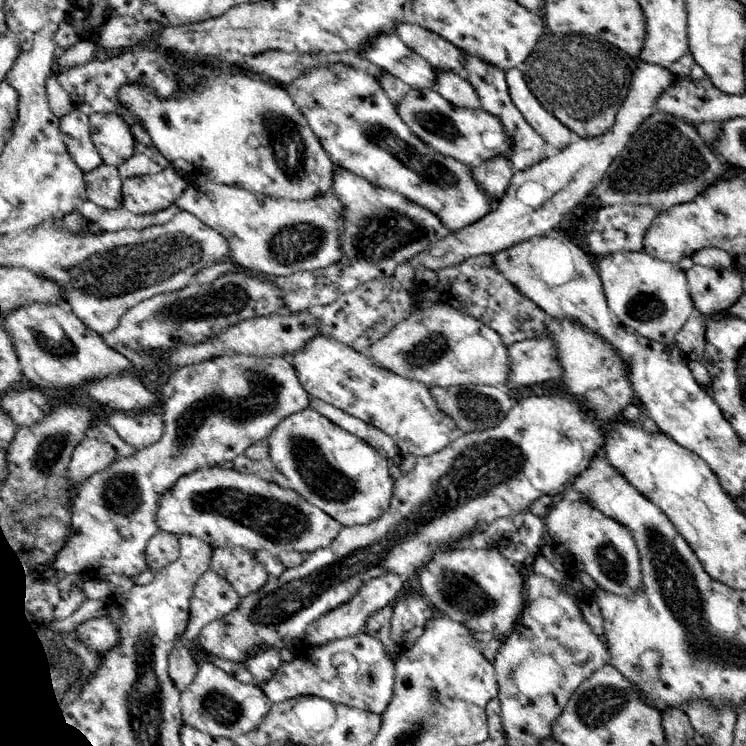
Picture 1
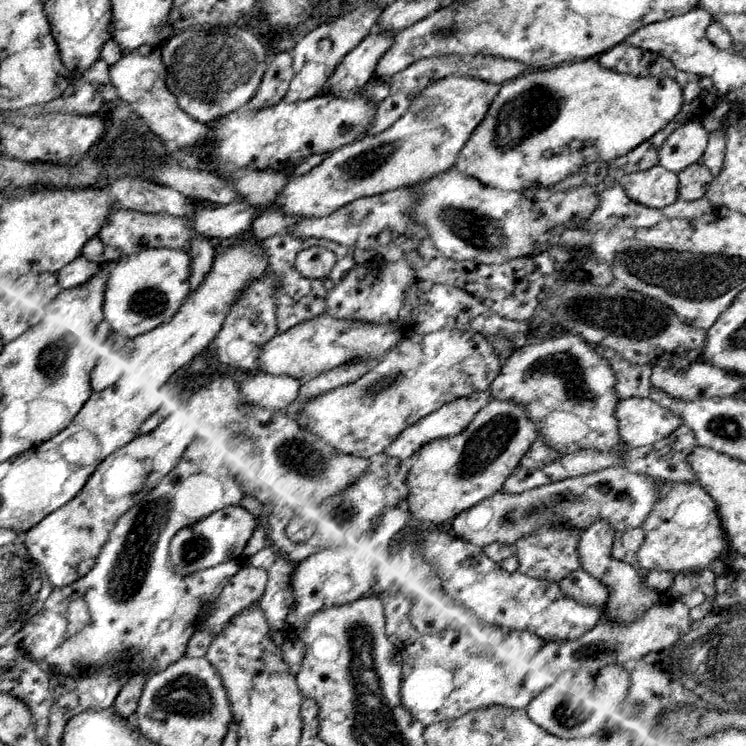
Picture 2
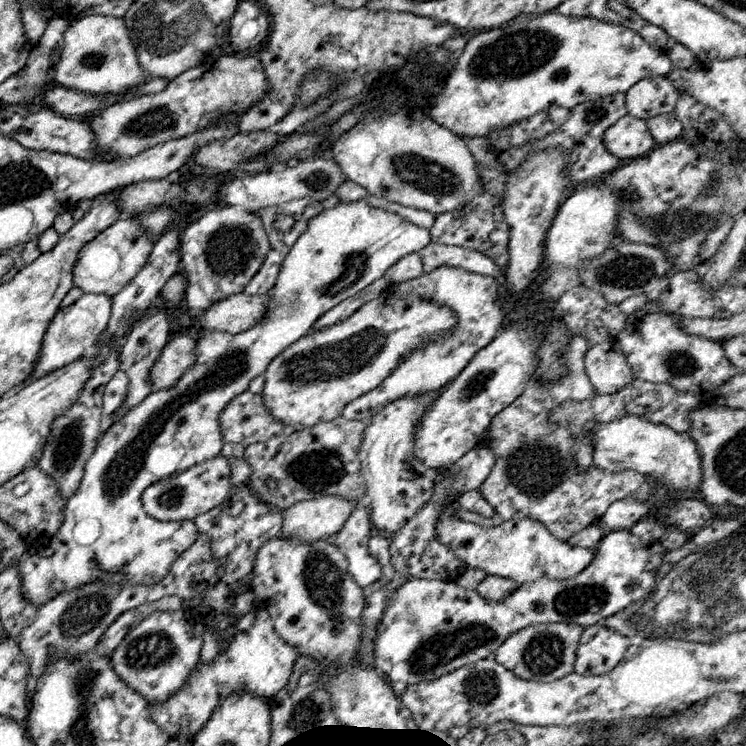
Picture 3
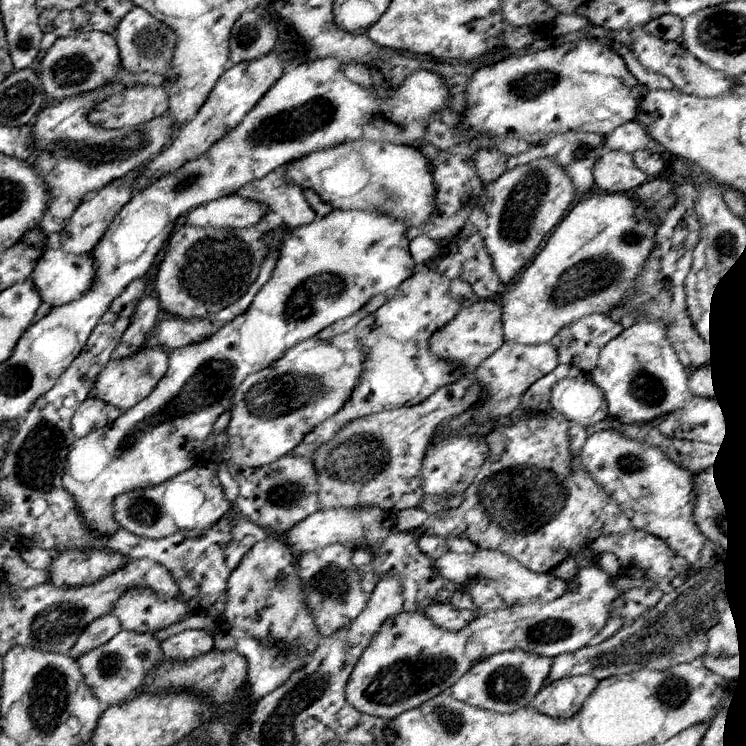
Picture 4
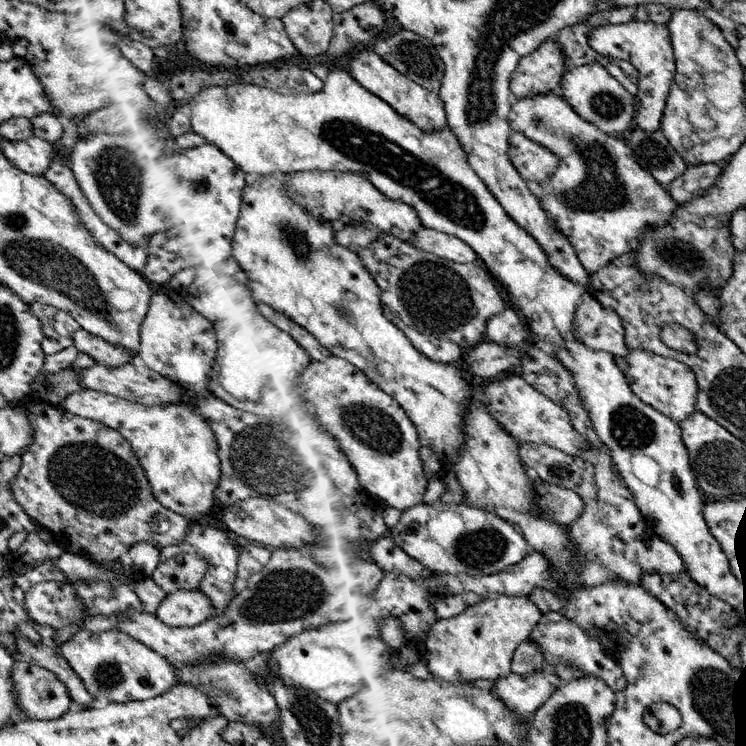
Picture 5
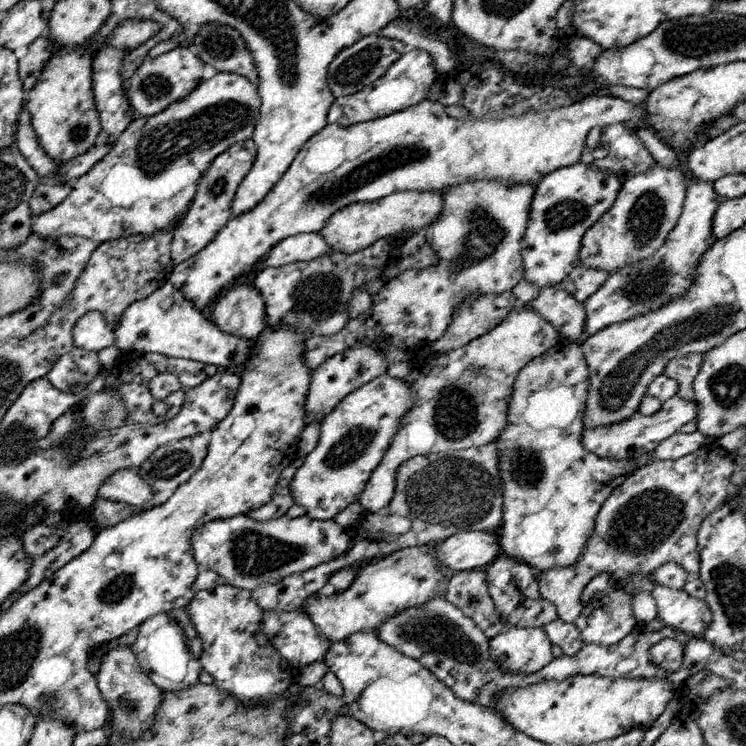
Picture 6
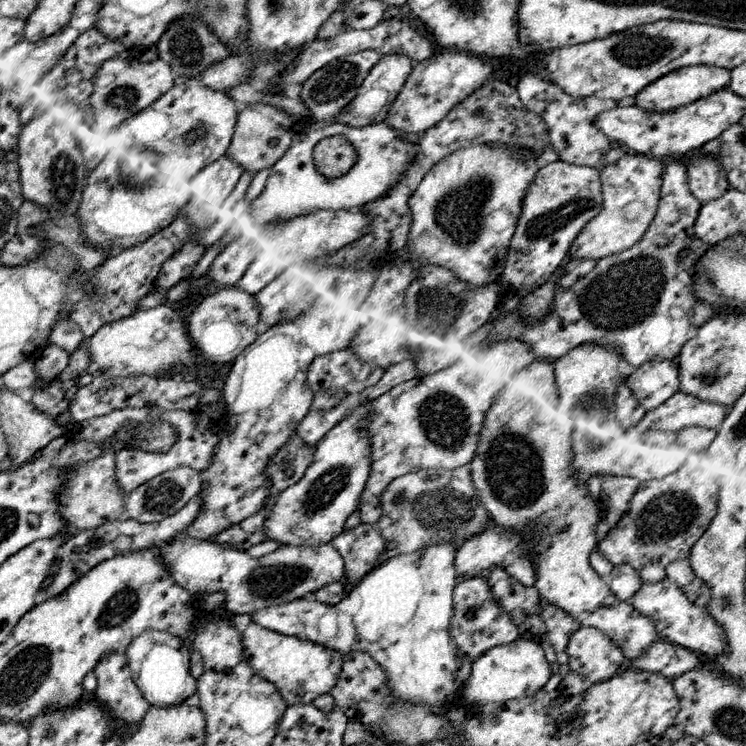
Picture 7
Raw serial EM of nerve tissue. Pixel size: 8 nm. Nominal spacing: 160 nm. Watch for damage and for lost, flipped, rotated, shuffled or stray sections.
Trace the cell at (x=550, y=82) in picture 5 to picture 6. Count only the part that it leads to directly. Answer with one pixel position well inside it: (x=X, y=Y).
(x=218, y=46)

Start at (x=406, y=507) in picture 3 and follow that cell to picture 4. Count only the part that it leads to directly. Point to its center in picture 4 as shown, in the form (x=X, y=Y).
(x=375, y=461)

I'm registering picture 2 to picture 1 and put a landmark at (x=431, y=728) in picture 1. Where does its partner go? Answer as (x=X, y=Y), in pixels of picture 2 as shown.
(x=367, y=732)

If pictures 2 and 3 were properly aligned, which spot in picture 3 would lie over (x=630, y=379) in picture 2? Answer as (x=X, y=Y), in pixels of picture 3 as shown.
(x=604, y=331)

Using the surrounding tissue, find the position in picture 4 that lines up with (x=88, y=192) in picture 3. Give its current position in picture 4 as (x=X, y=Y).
(x=73, y=209)

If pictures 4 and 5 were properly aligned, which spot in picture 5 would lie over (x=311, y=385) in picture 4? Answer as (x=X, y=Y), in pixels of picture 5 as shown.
(x=330, y=409)

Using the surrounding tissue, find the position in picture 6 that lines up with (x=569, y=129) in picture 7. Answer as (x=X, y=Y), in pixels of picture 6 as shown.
(x=596, y=121)

